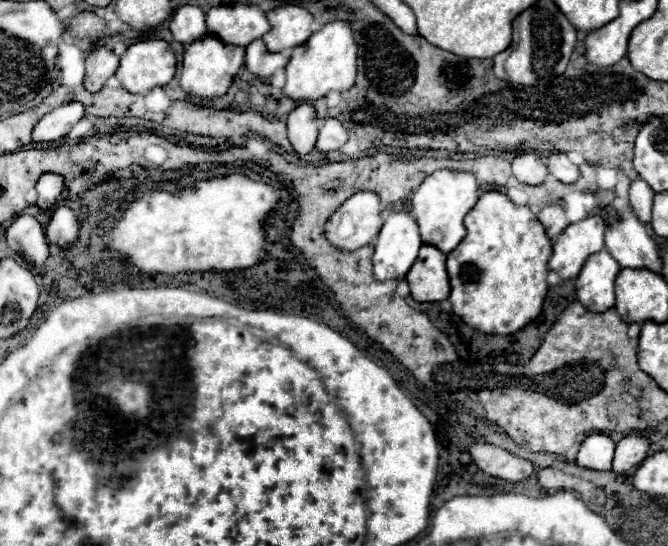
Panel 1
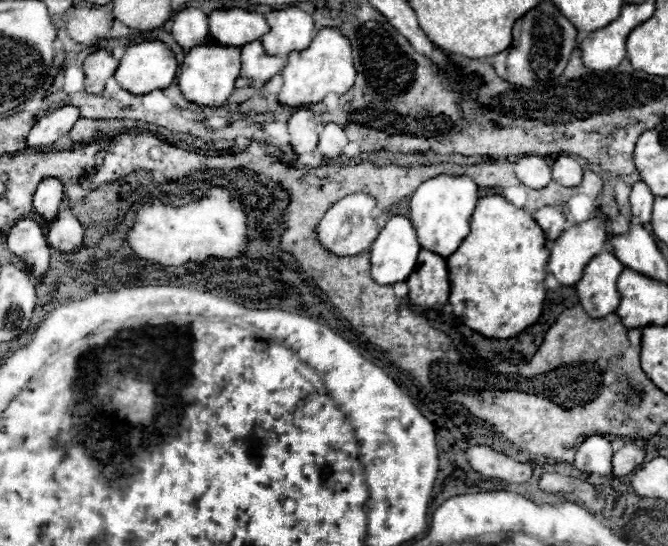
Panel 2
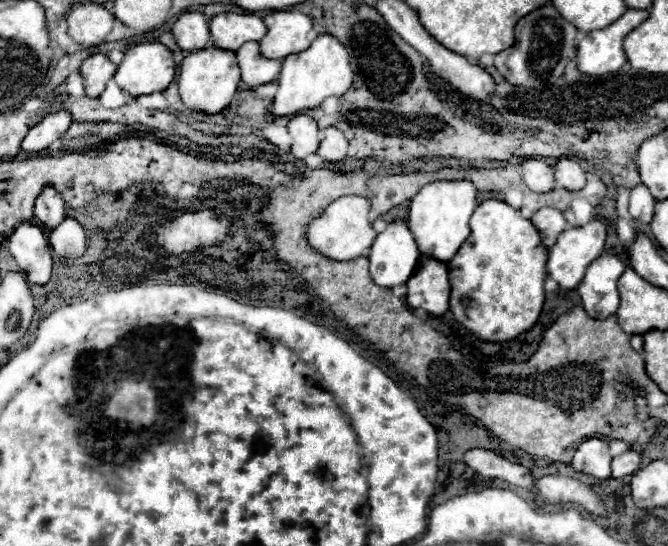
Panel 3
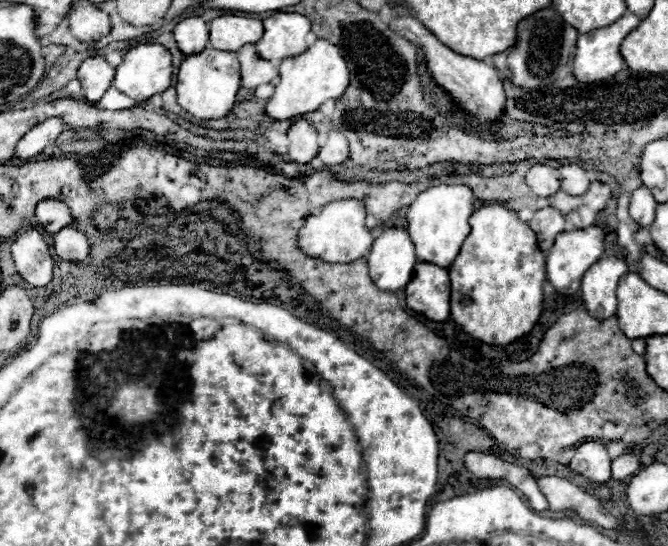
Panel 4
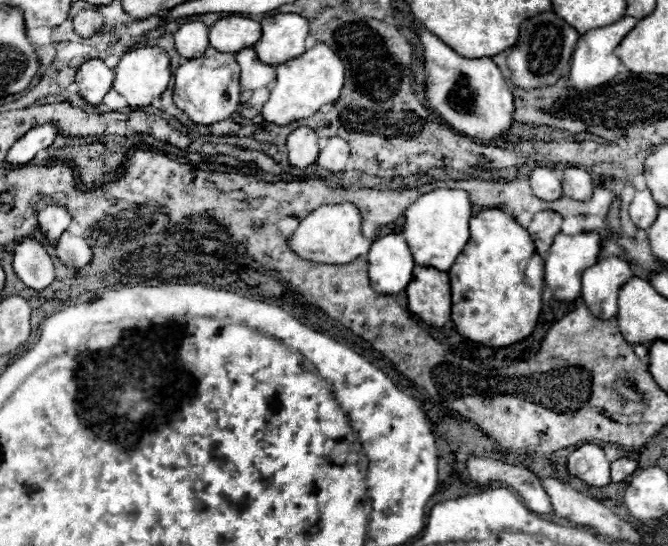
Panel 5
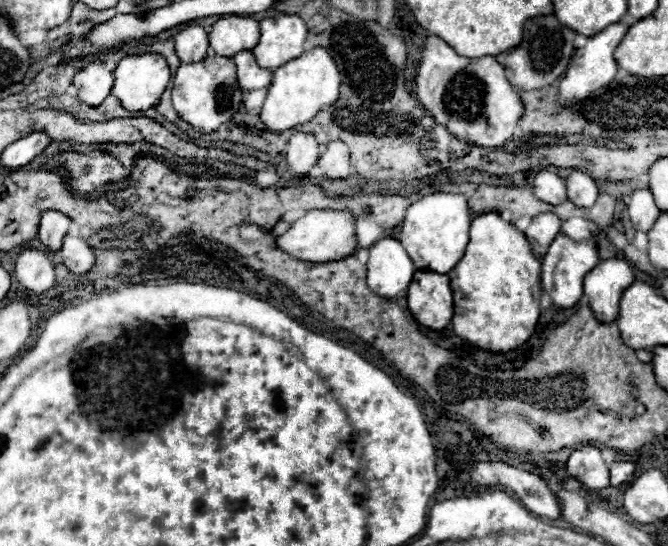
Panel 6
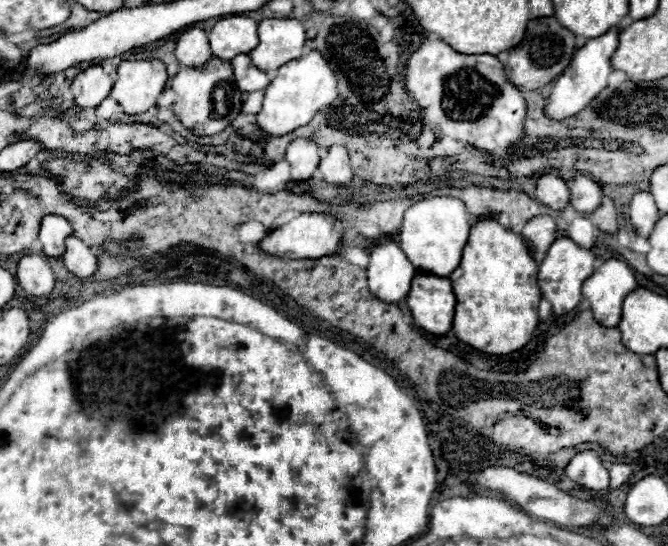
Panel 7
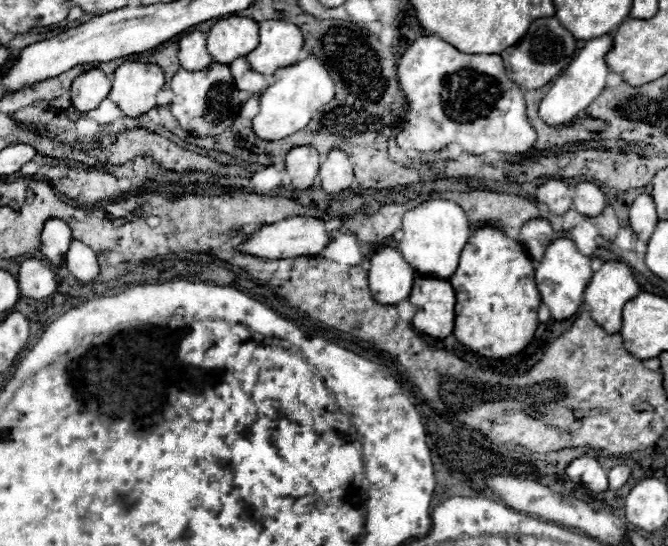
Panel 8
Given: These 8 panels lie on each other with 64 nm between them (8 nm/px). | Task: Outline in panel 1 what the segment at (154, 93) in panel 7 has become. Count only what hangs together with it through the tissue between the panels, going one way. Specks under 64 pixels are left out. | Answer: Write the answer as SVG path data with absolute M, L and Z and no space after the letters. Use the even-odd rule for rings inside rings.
M144 40L128 46L116 70L122 88L134 94L146 94L156 86L166 86L174 74L176 56L164 40Z

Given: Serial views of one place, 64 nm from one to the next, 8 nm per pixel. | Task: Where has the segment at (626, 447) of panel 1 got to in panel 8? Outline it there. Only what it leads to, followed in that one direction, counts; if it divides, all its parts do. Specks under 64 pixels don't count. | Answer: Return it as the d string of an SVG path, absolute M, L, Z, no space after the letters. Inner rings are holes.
M614 466L608 470L608 488L618 490L622 488L630 478L630 468L628 466Z

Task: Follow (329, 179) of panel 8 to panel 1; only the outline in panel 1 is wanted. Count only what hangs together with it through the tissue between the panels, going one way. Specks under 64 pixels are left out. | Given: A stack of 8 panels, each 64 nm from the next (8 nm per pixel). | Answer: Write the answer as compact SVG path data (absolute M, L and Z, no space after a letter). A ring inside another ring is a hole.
M328 118L322 122L322 128L318 132L318 140L316 140L316 148L320 152L334 152L334 150L340 150L344 144L348 142L348 132L346 128L334 120L334 118Z

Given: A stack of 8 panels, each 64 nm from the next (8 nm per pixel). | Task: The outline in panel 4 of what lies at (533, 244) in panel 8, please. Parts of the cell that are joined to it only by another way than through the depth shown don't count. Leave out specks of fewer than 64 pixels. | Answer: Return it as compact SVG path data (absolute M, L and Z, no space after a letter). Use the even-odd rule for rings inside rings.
M542 208L534 214L534 218L528 222L528 226L536 234L538 248L542 252L546 252L548 248L552 248L556 234L564 232L564 216L554 208Z

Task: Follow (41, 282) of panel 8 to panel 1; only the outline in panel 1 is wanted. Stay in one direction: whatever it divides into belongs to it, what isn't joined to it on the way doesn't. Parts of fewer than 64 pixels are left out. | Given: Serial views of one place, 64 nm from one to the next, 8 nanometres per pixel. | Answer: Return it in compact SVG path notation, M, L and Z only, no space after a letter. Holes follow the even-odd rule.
M18 216L6 230L6 242L14 252L18 252L36 268L44 266L44 262L48 260L46 234L42 230L42 224L32 216Z

